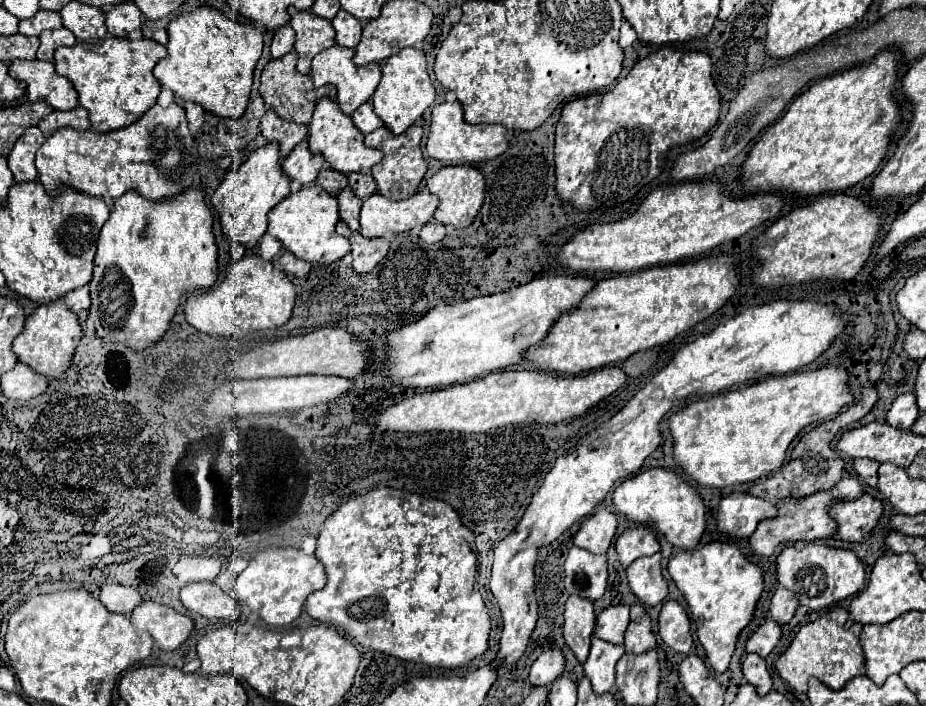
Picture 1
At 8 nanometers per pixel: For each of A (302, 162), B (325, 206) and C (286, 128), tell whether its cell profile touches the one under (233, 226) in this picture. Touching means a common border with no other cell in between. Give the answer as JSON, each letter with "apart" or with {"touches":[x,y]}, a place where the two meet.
{"A":{"touches":[283,170]},"B":{"touches":[271,209]},"C":{"touches":[279,147]}}

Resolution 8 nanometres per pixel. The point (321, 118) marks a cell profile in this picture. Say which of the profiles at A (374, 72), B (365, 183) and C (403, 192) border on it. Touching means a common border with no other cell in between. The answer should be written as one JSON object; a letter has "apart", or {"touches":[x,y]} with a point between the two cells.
{"A":{"touches":[340,108]},"B":{"touches":[358,172]},"C":{"touches":[373,148]}}

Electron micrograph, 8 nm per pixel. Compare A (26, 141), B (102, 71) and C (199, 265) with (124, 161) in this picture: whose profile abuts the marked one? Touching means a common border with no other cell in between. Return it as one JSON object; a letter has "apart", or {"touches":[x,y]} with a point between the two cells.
{"A":{"touches":[34,158]},"B":{"touches":[122,126]},"C":{"touches":[150,198]}}

